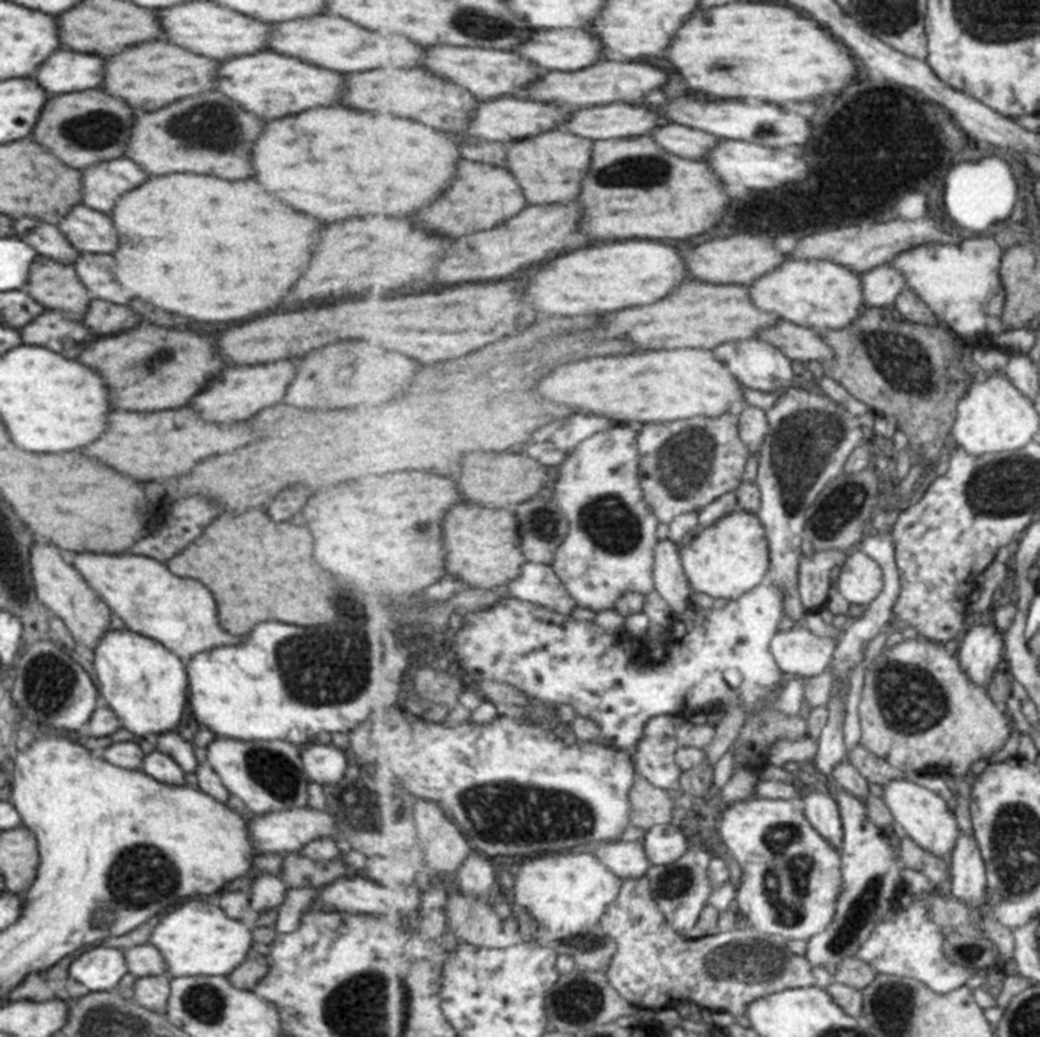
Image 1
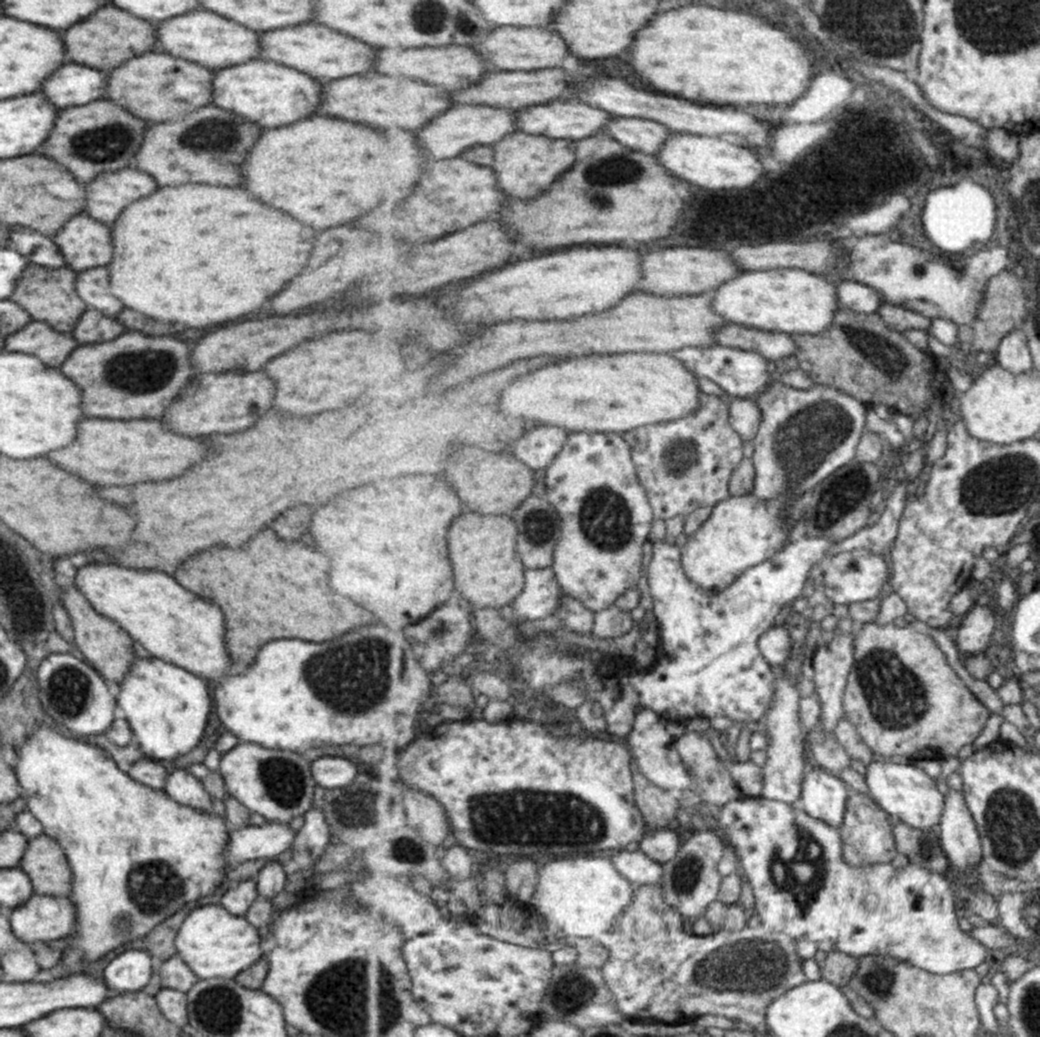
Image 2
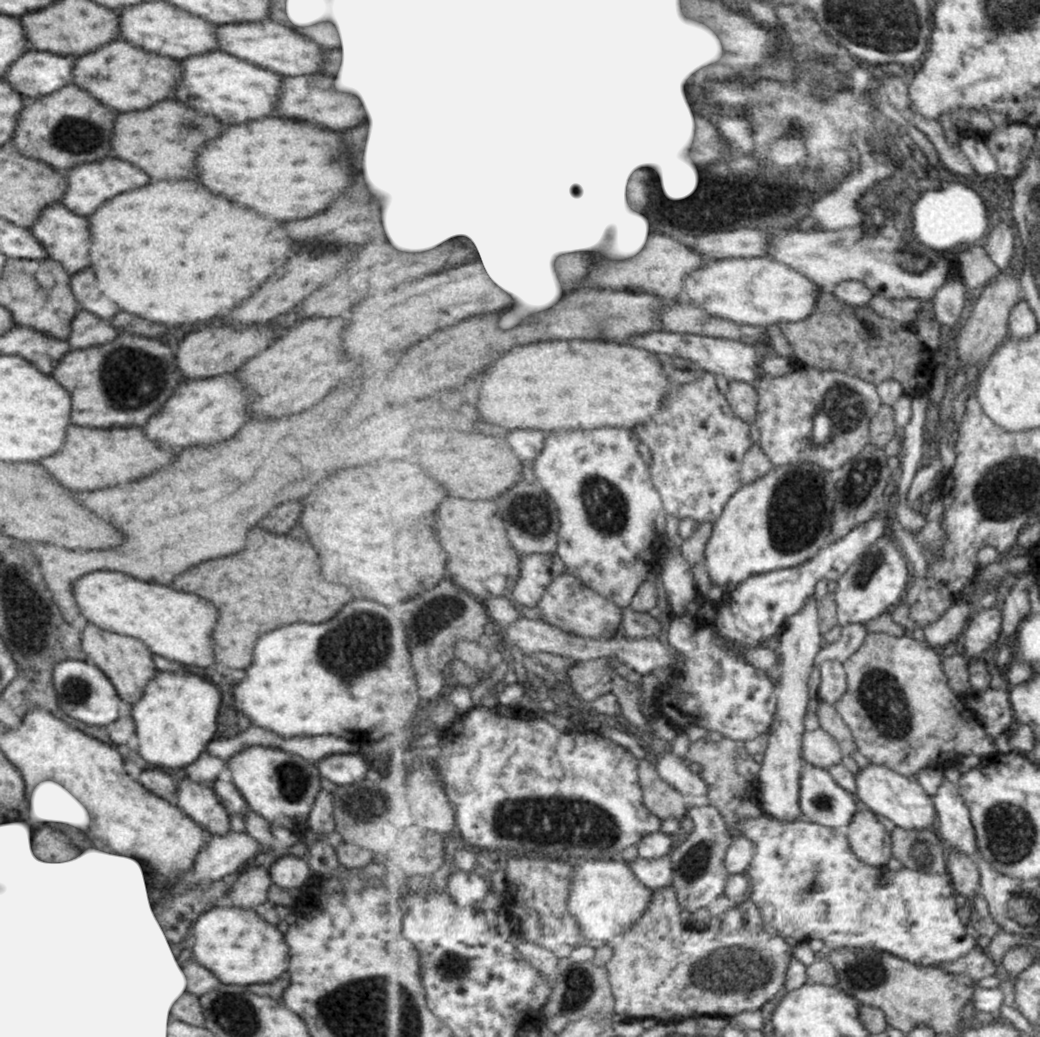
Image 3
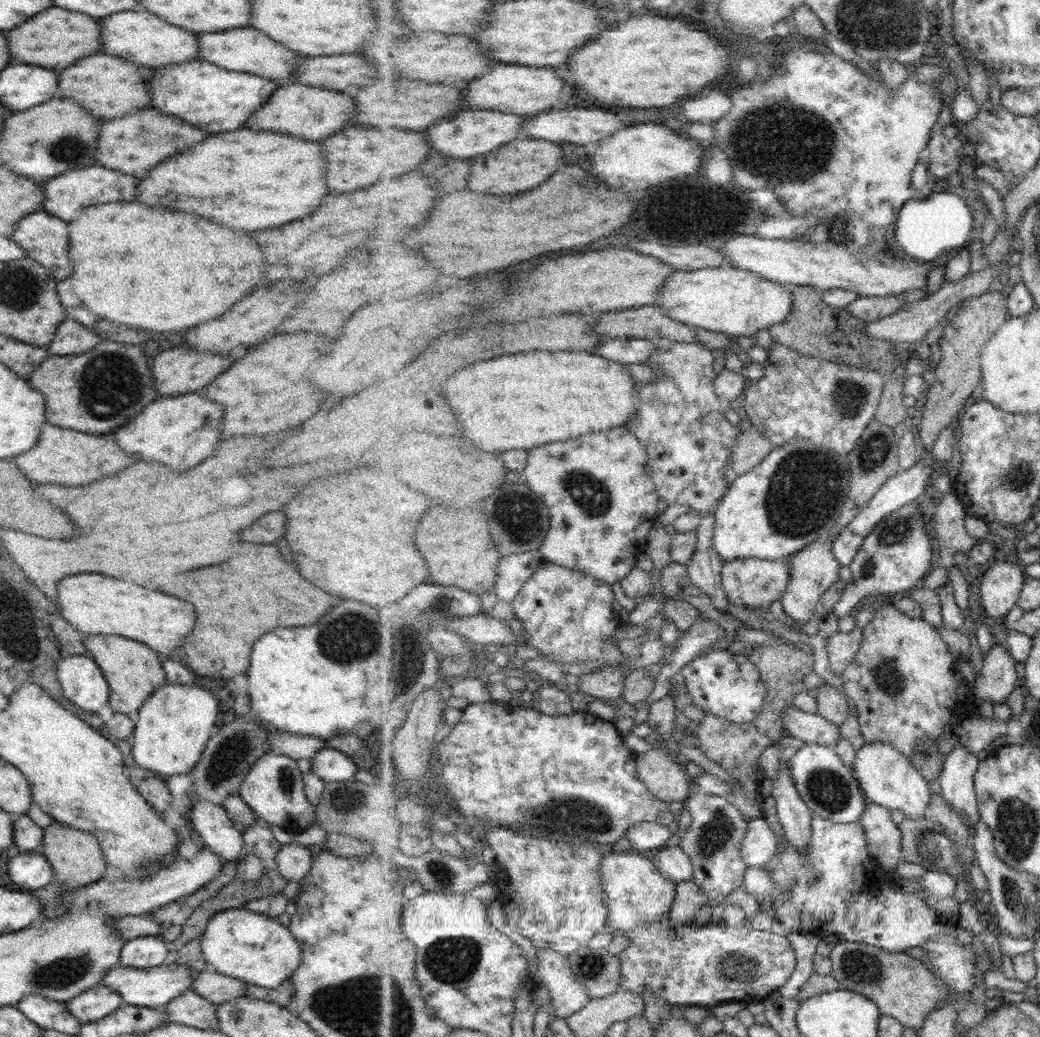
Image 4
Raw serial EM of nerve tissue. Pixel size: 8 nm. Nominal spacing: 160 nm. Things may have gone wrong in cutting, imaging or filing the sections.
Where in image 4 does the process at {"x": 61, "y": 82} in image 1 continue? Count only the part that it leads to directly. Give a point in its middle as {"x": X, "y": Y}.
{"x": 22, "y": 86}

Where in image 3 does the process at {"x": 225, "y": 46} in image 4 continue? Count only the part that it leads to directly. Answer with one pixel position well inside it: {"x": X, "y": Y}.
{"x": 269, "y": 46}

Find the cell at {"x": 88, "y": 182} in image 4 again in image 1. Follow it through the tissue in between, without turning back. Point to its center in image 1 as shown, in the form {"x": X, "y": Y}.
{"x": 101, "y": 183}

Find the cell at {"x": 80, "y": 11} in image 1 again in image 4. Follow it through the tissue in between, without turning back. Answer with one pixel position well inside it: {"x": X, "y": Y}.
{"x": 57, "y": 38}

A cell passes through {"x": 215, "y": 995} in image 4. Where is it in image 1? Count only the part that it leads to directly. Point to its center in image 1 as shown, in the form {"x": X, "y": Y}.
{"x": 145, "y": 960}

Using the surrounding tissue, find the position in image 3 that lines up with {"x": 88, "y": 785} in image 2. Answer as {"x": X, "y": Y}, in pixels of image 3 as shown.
{"x": 86, "y": 782}

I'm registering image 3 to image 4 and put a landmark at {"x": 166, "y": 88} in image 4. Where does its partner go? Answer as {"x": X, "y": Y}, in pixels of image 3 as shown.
{"x": 159, "y": 77}

